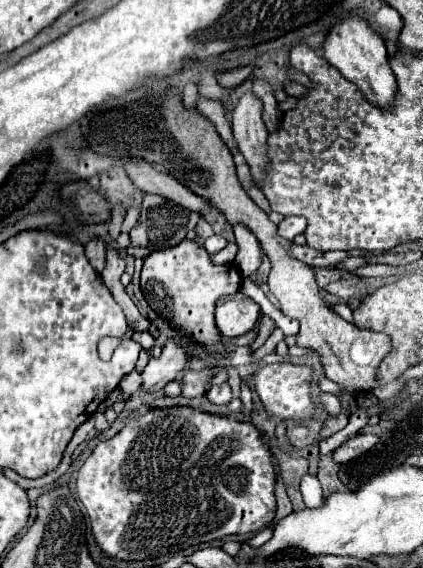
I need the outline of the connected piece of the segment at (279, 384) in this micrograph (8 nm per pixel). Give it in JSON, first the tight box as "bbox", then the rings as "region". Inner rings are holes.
{"bbox":[251,362,315,422],"region":[[[291,362],[263,364],[263,366],[259,366],[259,370],[255,370],[251,374],[253,390],[257,392],[267,414],[277,416],[281,420],[293,420],[293,422],[307,422],[315,416],[315,402],[311,396],[311,380],[313,380],[311,366],[301,366],[301,364],[291,364]]]}

